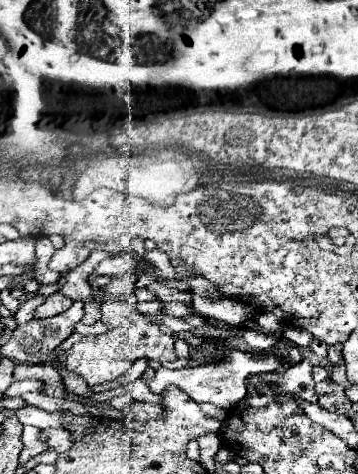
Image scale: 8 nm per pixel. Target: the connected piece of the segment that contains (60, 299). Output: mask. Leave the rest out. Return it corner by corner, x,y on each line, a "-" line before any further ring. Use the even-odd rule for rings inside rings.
55,292
35,310
35,318
51,318
51,316
57,316
57,314
65,312
67,308
69,308
69,298

